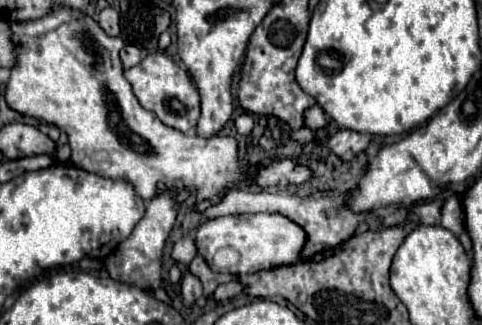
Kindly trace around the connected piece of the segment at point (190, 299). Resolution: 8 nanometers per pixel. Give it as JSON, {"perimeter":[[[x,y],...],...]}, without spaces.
{"perimeter":[[[186,272],[182,278],[182,302],[184,302],[184,306],[192,306],[200,296],[202,296],[202,284],[198,282],[196,276]]]}

